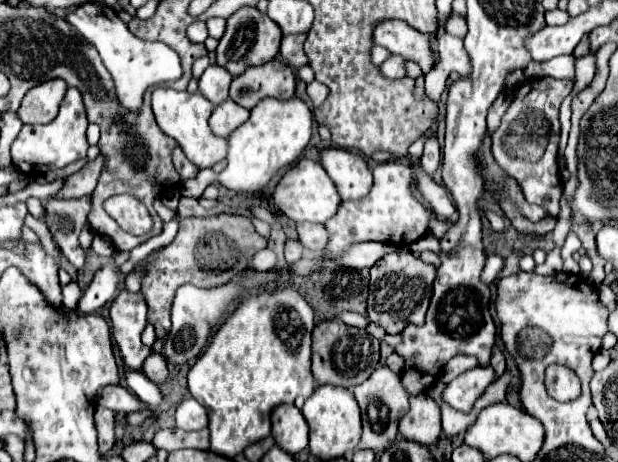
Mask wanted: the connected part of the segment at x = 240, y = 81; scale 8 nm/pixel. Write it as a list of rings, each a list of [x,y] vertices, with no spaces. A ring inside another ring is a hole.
[[[270,60],[236,76],[230,86],[230,98],[250,110],[264,98],[290,100],[294,96],[294,84],[296,76],[292,68],[280,60]]]

